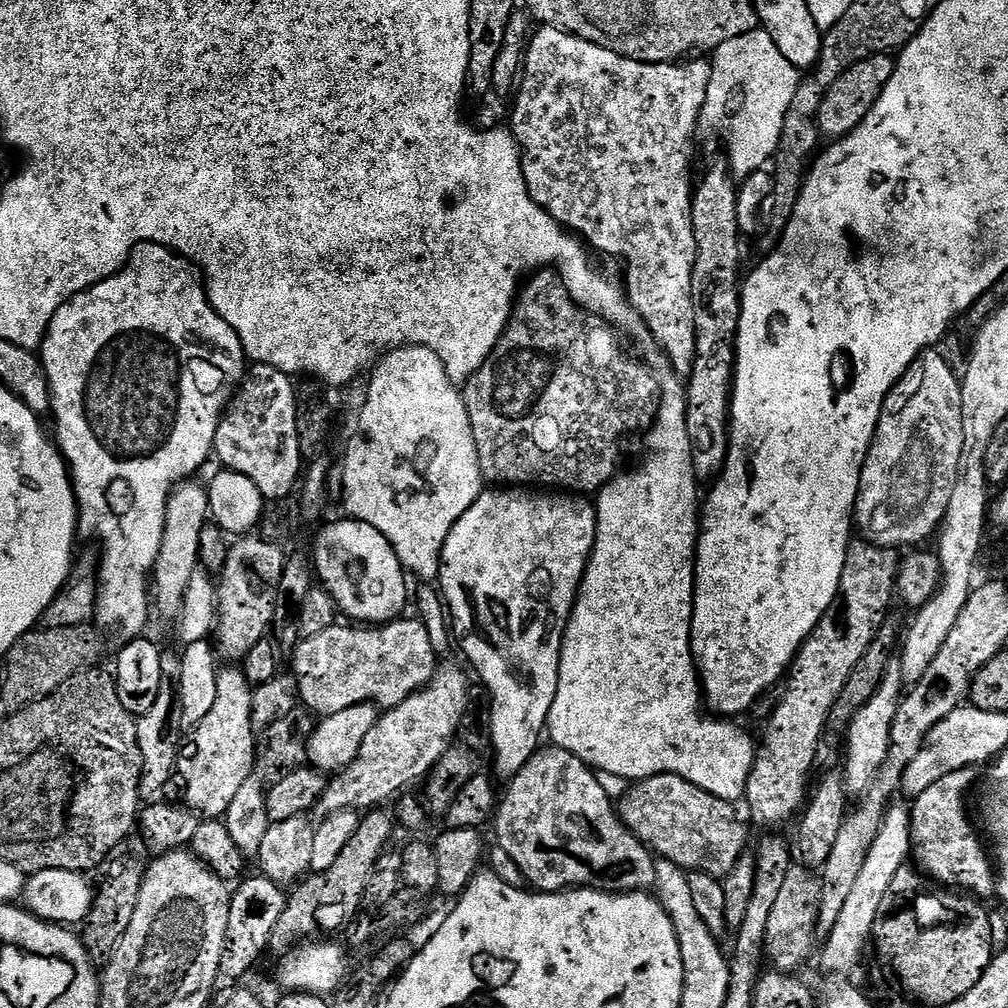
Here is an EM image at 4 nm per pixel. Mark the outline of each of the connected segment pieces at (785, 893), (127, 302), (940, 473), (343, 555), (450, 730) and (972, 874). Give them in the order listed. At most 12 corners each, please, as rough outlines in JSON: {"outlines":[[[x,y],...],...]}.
{"outlines":[[[793,866],[766,922],[773,969],[795,973],[817,947],[821,877]],[[138,244],[38,349],[97,629],[148,624],[168,495],[246,371]],[[925,348],[884,400],[854,524],[937,535],[962,451],[958,372]],[[374,526],[321,531],[312,561],[337,609],[403,617],[409,577]],[[454,662],[387,709],[329,779],[320,818],[372,810],[427,777],[459,731]],[[973,769],[911,801],[911,859],[935,883],[992,896],[994,860],[964,795]]]}

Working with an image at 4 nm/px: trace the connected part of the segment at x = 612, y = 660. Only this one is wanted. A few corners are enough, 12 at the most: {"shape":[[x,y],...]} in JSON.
{"shape":[[685,385],[595,497],[546,736],[605,777],[740,802],[700,713]]}

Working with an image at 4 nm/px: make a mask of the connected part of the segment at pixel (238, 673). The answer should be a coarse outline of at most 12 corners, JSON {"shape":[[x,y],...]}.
{"shape":[[243,667],[217,671],[170,792],[220,818],[253,779],[257,729]]}

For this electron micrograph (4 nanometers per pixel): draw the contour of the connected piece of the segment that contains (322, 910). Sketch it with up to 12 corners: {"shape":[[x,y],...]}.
{"shape":[[360,816],[330,870],[287,893],[269,949],[339,933],[364,904],[393,817]]}

